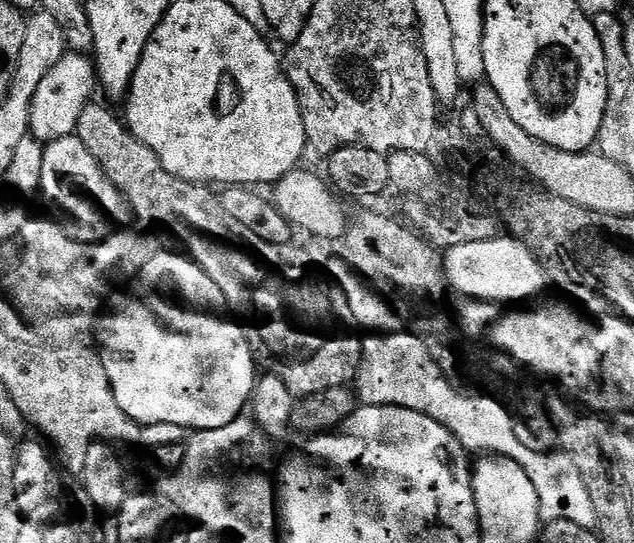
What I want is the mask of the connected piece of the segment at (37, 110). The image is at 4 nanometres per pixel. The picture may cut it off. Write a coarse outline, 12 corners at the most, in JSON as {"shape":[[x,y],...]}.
{"shape":[[63,55],[39,80],[30,135],[70,137],[94,97],[92,57]]}

